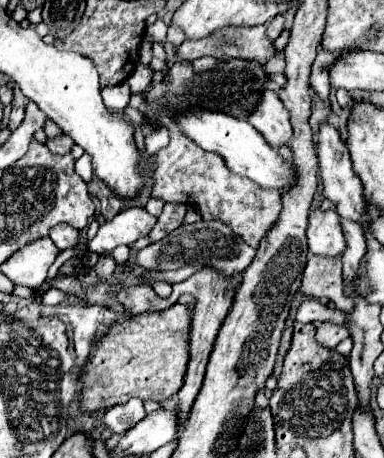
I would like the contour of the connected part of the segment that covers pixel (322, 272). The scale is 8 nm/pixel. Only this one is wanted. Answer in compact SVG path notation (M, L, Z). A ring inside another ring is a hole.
M310 256L304 278L300 284L300 292L308 298L328 298L336 304L338 310L354 308L354 302L346 302L344 296L344 280L342 280L342 260L338 258L322 258ZM346 304L350 308L346 308Z

